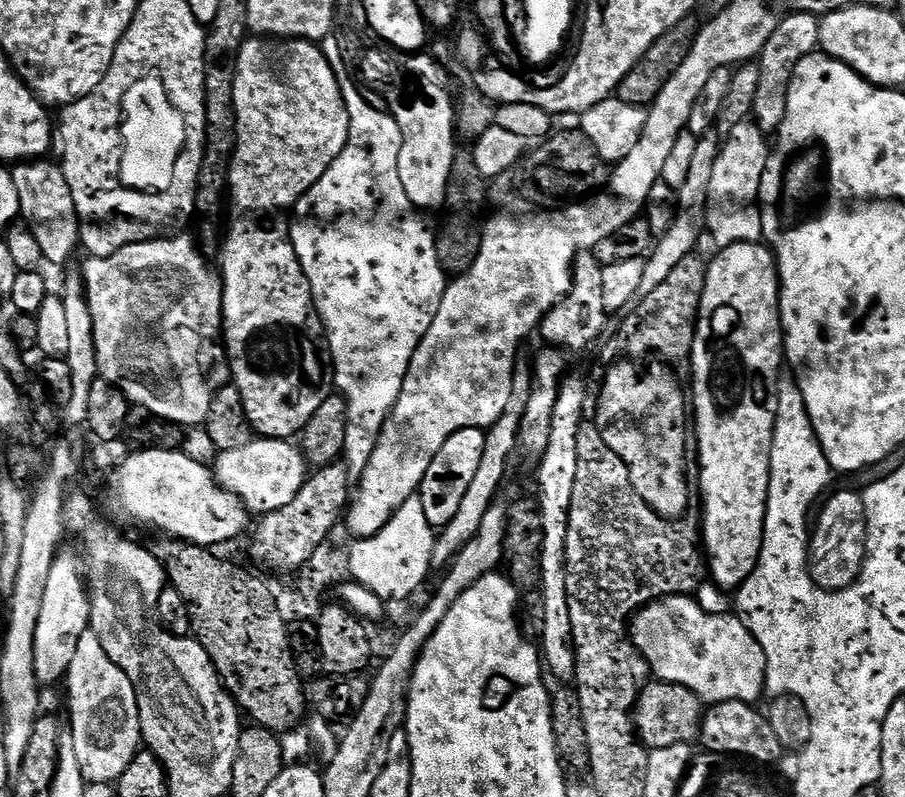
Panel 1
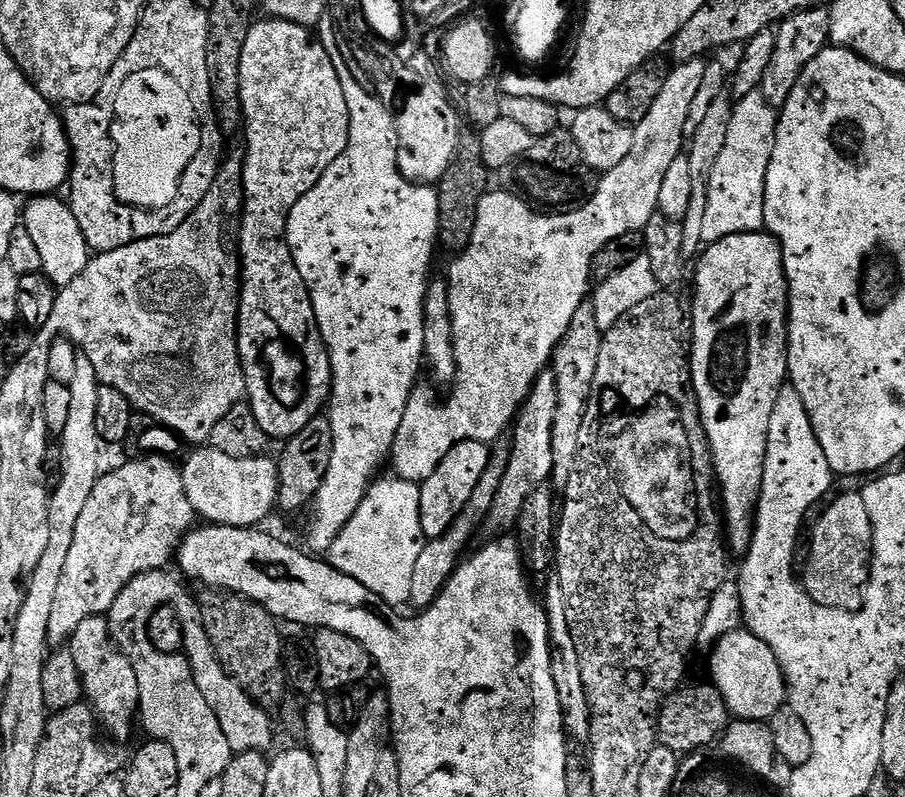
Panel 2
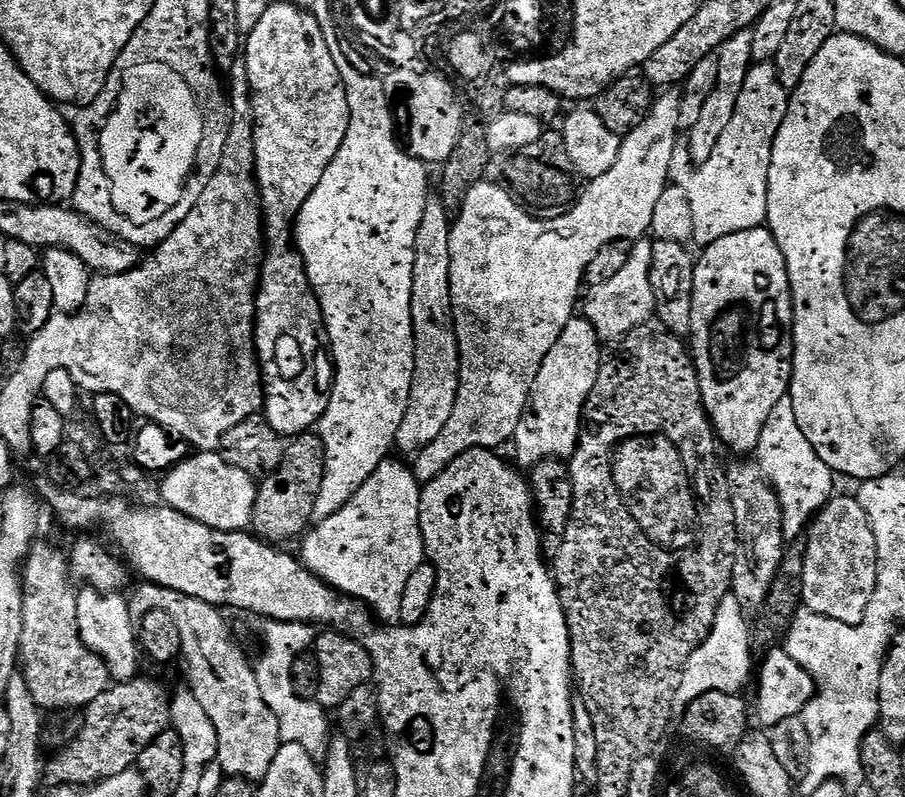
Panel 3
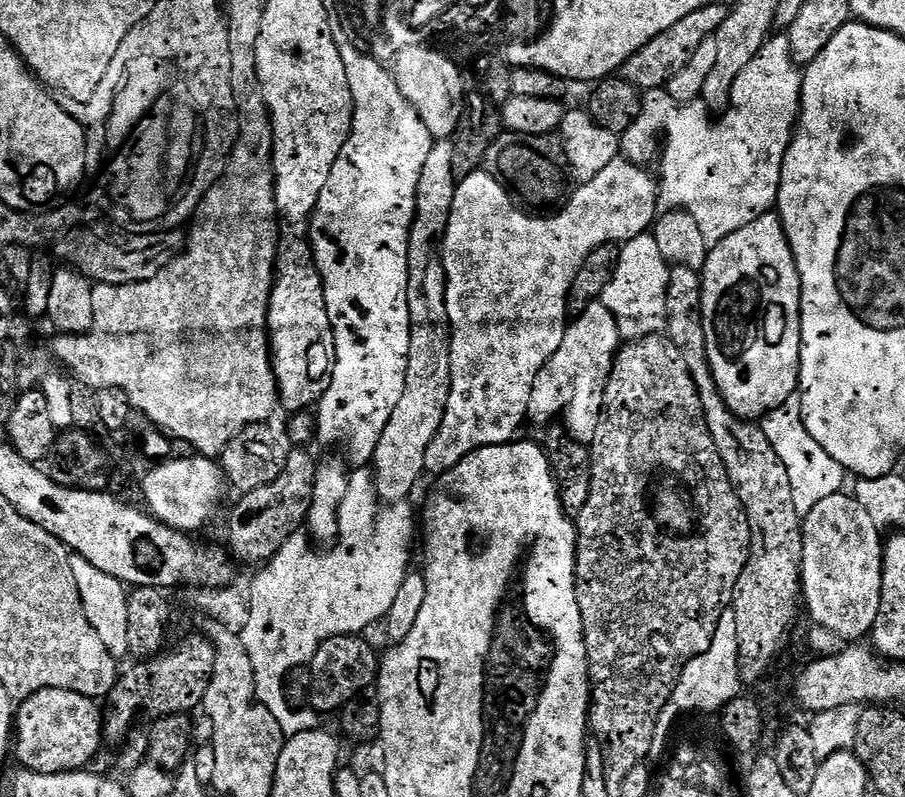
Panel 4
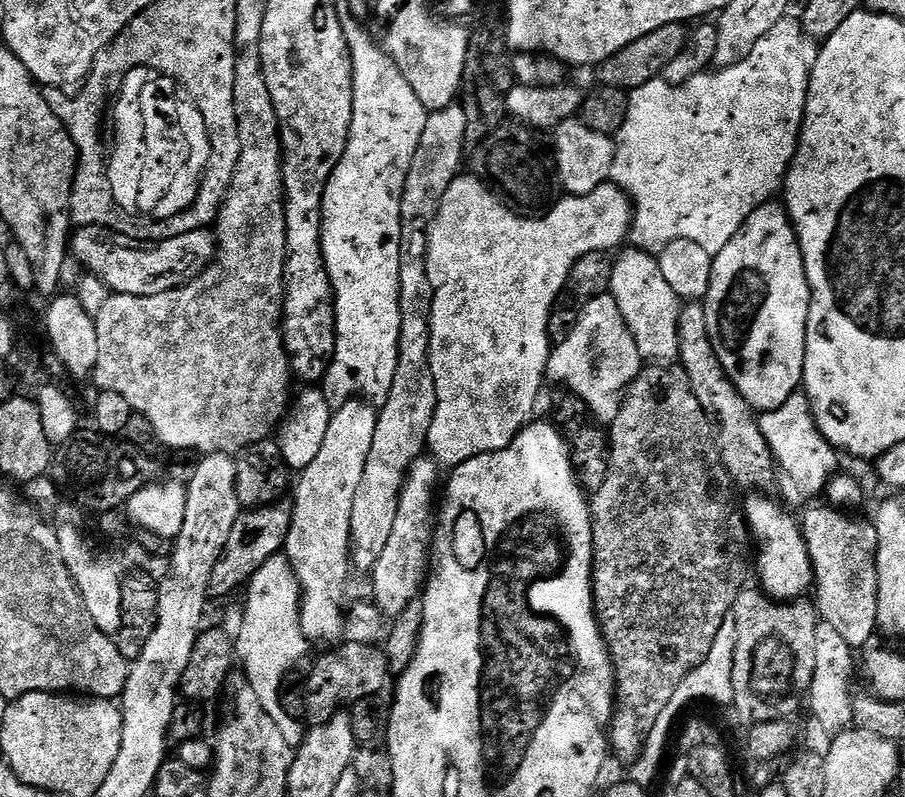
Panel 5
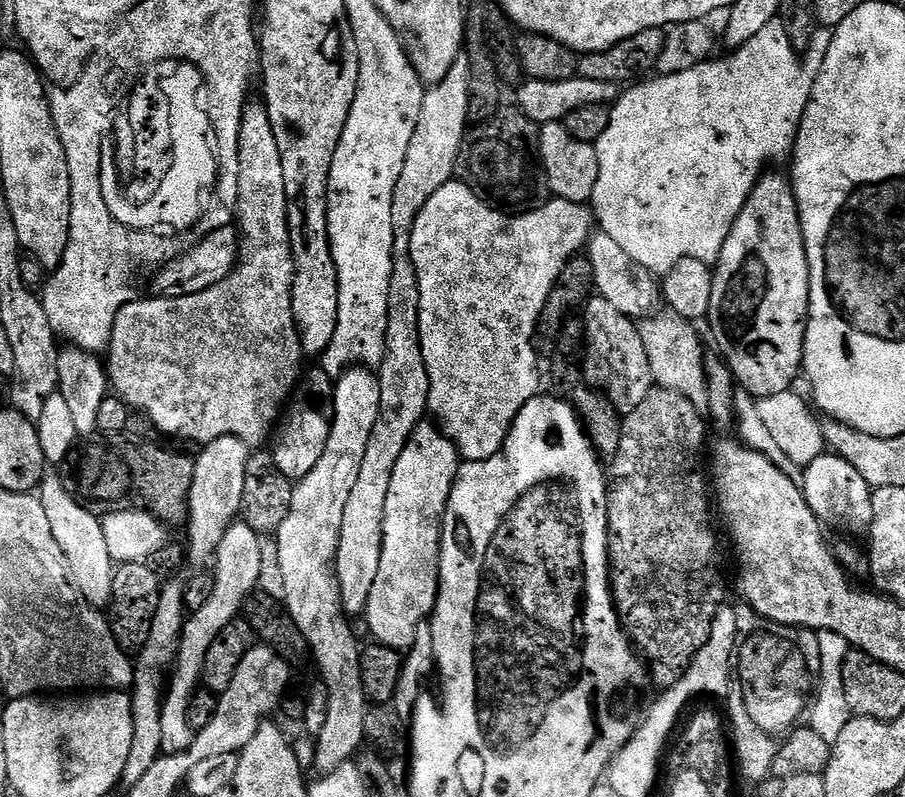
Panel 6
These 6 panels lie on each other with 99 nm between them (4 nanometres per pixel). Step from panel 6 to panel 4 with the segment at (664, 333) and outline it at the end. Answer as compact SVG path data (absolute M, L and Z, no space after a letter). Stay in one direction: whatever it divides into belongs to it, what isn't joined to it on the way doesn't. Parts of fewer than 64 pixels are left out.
M655 235L636 236L623 241L614 278L606 286L602 303L616 320L621 337L625 341L642 340L647 336L658 336L667 326L667 286L670 265L658 250Z

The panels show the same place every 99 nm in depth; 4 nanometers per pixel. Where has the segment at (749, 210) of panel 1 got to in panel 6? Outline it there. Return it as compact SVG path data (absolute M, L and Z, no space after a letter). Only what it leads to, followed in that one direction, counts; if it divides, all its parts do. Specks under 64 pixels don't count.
M777 18L771 20L766 26L762 26L762 30L758 30L758 34L754 34L754 38L750 38L750 42L746 42L741 48L728 54L732 56L726 57L725 60L709 58L703 64L694 66L690 70L682 70L678 74L669 76L656 74L651 78L641 79L624 90L629 90L629 92L621 91L618 99L610 108L612 114L610 126L606 126L606 134L602 134L602 138L598 138L594 145L599 168L598 182L594 182L590 204L594 209L599 231L610 234L610 238L614 238L614 242L618 242L618 246L622 246L622 250L626 250L626 254L630 254L630 258L634 258L634 262L638 262L653 274L666 274L679 260L686 258L698 258L704 264L715 265L742 206L746 206L754 186L771 165L768 163L771 160L787 161L791 157L796 147L796 135L800 129L804 111L812 97L813 70L819 70L822 66L822 62L826 58L826 50L830 50L832 38L833 33L829 29L823 26L815 29L814 39L807 49L807 51L809 50L808 64L812 67L810 70L800 61L800 56L796 53L799 52L797 45L793 44L792 37L788 35L784 21Z

